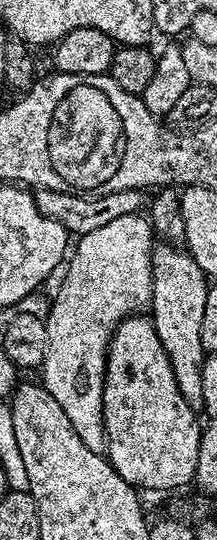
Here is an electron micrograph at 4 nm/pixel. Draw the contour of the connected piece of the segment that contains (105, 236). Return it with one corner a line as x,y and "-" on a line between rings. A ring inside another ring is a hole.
141,213
115,217
115,221
80,236
68,256
65,280
57,296
52,296
49,315
44,319
45,341
43,358
39,363
41,375
45,378
42,379
43,385
51,397
63,405
67,421
71,421
75,433
79,433
79,441
98,453
106,450
102,395
109,341
121,322
140,312
140,307
150,306
154,246
154,229
150,220

